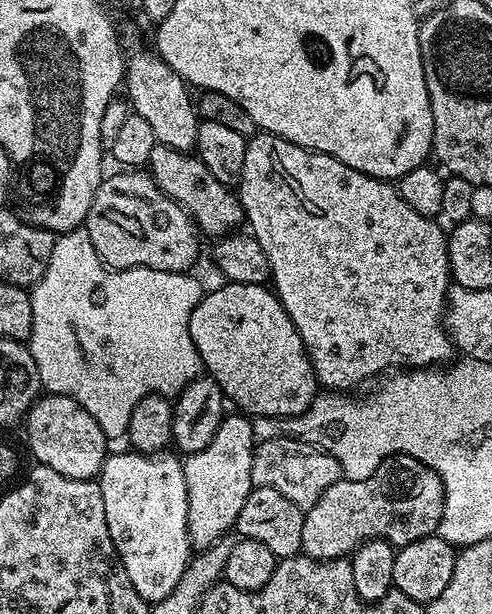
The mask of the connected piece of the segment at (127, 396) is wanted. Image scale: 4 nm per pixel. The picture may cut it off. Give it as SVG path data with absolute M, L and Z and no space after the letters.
M87 226L68 231L65 235L56 236L56 244L50 253L50 261L46 265L46 273L42 273L42 277L30 291L34 325L30 337L26 341L26 346L36 362L41 388L53 395L65 395L78 401L78 405L82 405L82 409L86 409L86 413L90 413L90 417L94 417L94 421L98 423L98 429L102 429L102 433L109 441L123 440L128 433L130 413L134 413L134 405L138 405L138 401L142 397L147 395L175 397L180 394L182 389L186 389L186 385L190 385L190 381L200 378L202 374L200 354L190 337L190 313L194 313L194 309L199 305L202 298L200 283L194 276L195 274L192 273L163 271L149 267L109 269L100 260L100 255L94 249L94 241L90 241Z

